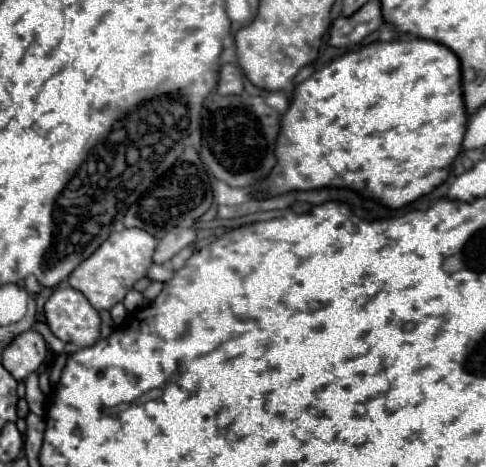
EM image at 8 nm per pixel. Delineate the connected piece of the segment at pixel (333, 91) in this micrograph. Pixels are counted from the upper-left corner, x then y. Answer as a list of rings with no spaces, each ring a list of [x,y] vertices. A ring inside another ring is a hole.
[[[398,38],[392,42],[374,42],[368,46],[362,46],[358,52],[348,52],[342,58],[330,62],[328,66],[324,66],[322,70],[314,72],[308,80],[304,80],[302,84],[296,86],[294,90],[294,98],[288,106],[288,110],[284,112],[284,116],[280,118],[280,136],[276,138],[276,166],[272,168],[270,176],[266,176],[264,180],[260,180],[256,186],[252,196],[258,200],[266,200],[272,196],[280,196],[292,190],[316,190],[316,188],[350,188],[354,192],[362,192],[366,186],[366,198],[380,202],[382,206],[396,210],[402,208],[414,200],[418,200],[424,194],[430,194],[436,186],[440,186],[450,172],[450,166],[454,162],[454,158],[460,152],[460,144],[462,144],[462,136],[466,130],[466,108],[464,108],[464,100],[462,100],[462,86],[460,86],[460,62],[456,58],[456,54],[432,40],[422,40],[422,38]]]

